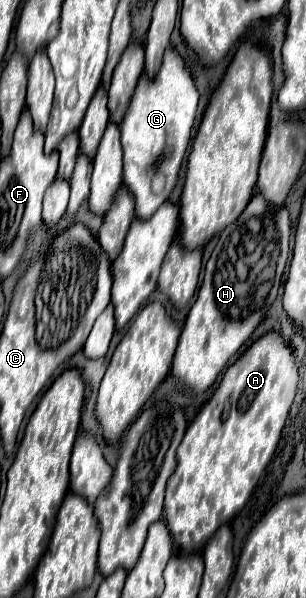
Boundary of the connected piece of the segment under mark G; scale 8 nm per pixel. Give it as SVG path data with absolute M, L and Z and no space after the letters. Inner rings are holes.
M173 48L165 50L163 64L153 80L143 74L137 82L131 106L119 130L123 146L123 184L135 196L135 216L141 220L151 218L177 184L177 174L191 140L197 100L199 92L189 66Z

